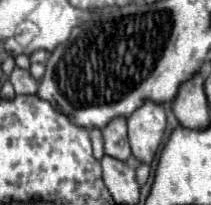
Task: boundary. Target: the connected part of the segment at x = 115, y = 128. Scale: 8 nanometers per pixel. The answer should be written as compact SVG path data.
M118 117L112 119L104 129L104 153L112 155L114 159L128 161L130 157L130 147L128 147L128 137L126 137L126 119Z

